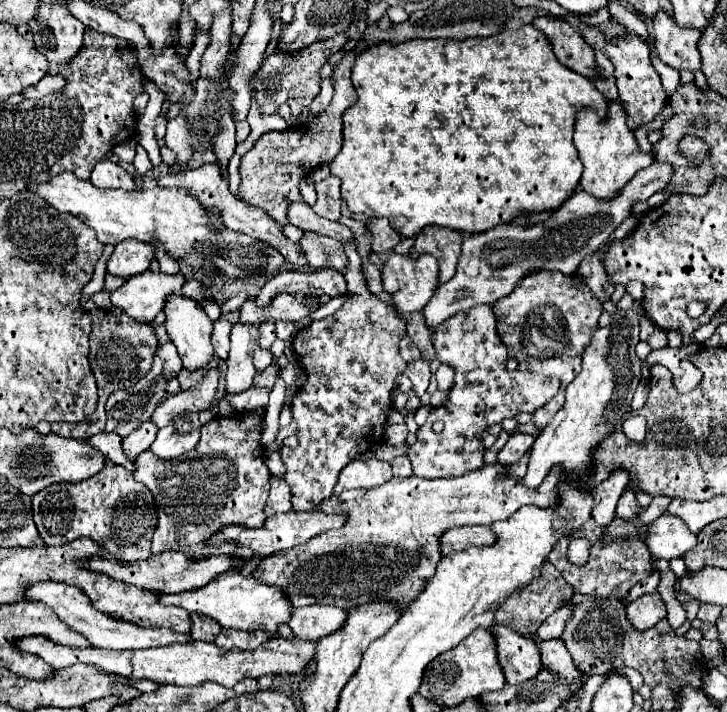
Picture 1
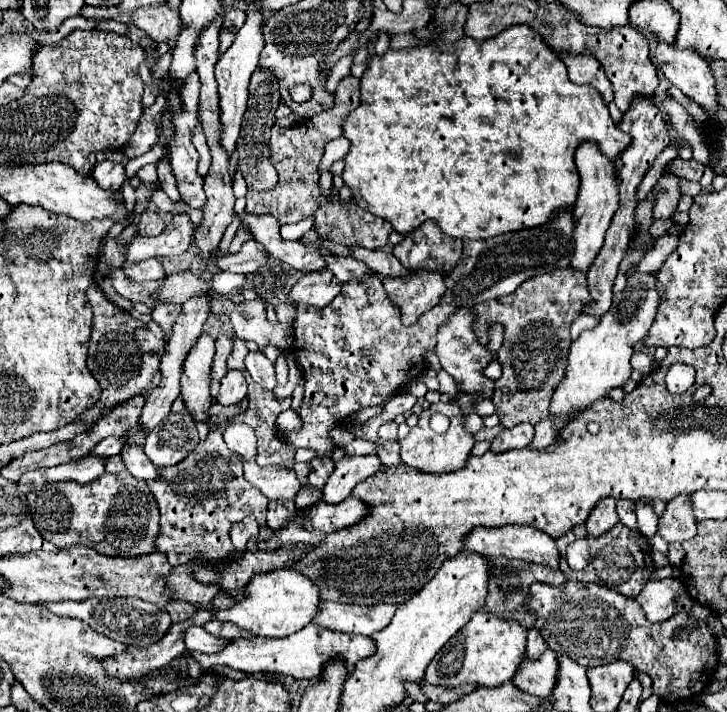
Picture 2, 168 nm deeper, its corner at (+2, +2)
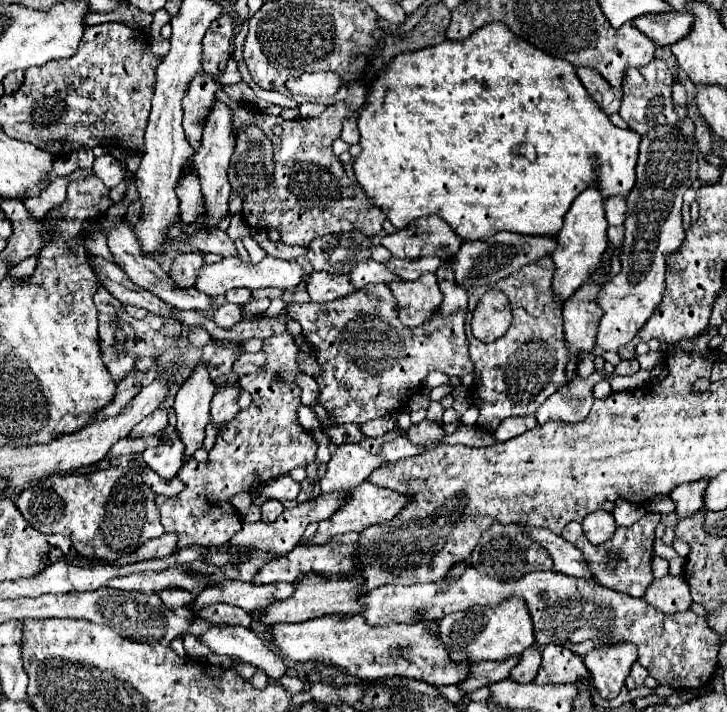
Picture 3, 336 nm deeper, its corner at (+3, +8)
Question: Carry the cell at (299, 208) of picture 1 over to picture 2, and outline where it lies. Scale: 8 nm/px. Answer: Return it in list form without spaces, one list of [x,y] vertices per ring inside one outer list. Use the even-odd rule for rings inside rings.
[[[351,246],[353,258],[365,262],[373,272],[377,272],[379,276],[391,276],[391,278],[405,278],[409,276],[409,270],[405,266],[401,266],[401,262],[385,250],[367,250],[367,248],[357,248]]]

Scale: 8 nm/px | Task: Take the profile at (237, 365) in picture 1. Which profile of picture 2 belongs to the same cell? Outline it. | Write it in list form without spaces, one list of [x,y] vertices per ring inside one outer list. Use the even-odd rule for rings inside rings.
[[[231,370],[221,378],[221,388],[217,394],[217,404],[221,406],[231,406],[239,404],[247,396],[247,382],[243,372]]]

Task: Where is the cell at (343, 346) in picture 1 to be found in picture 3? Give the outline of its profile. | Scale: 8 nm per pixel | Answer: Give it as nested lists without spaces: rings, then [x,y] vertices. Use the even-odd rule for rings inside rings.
[[[444,262],[436,272],[440,288],[444,292],[442,312],[438,312],[438,316],[434,316],[430,324],[422,324],[422,328],[406,328],[404,324],[400,324],[396,300],[388,284],[368,284],[366,288],[360,288],[350,296],[342,296],[342,300],[332,300],[330,304],[294,302],[286,308],[286,314],[302,326],[302,336],[306,336],[306,342],[314,348],[316,362],[322,366],[322,374],[316,378],[320,390],[316,402],[332,414],[335,425],[363,424],[378,416],[396,412],[400,406],[404,406],[406,396],[418,390],[426,374],[432,370],[440,370],[448,376],[464,376],[474,370],[474,364],[468,356],[468,340],[464,334],[468,298],[466,290],[454,284],[454,272],[450,268],[450,262]]]

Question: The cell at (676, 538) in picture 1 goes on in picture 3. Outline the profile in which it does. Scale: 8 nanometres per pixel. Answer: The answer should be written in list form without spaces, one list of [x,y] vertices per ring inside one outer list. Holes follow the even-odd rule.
[[[698,480],[698,482],[690,482],[690,484],[682,484],[678,488],[674,488],[670,492],[670,498],[676,504],[676,516],[678,520],[690,518],[692,514],[696,514],[696,510],[704,508],[704,488],[706,488],[708,480]]]

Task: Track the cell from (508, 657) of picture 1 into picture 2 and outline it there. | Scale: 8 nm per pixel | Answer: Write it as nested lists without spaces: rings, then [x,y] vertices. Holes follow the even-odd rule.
[[[547,650],[539,662],[523,660],[517,674],[513,676],[515,686],[519,690],[533,696],[547,696],[555,688],[559,672],[559,656],[553,650]]]

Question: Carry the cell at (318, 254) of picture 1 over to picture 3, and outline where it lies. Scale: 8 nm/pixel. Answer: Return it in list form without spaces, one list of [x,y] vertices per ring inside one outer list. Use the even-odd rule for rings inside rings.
[[[372,258],[358,262],[348,276],[350,276],[350,282],[354,284],[354,288],[364,288],[370,282],[384,282],[384,284],[388,284],[392,280],[400,280],[398,276],[388,272],[380,262],[372,260]]]

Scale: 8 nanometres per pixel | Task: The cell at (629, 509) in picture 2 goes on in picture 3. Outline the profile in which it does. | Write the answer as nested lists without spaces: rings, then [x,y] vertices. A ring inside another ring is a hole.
[[[618,500],[618,504],[614,506],[612,514],[616,518],[618,526],[630,526],[634,524],[642,514],[646,512],[646,508],[642,504],[630,504],[628,500]]]

